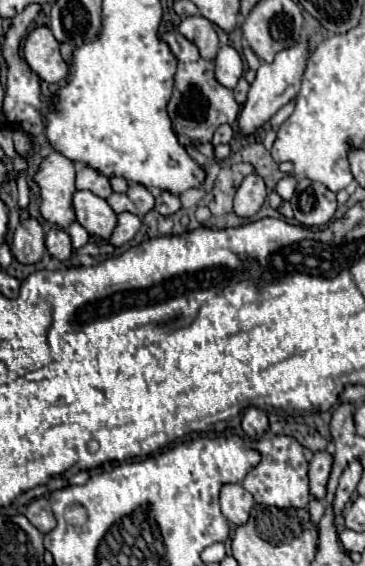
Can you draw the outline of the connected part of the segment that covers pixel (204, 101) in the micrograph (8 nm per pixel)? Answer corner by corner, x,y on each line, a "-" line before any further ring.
177,31
163,33
161,39
171,47
173,55
179,61
179,67
175,73
173,97
167,105
169,117
173,121
173,131
177,137
187,137
187,143
191,143
193,147
197,147
201,143
209,143
219,125
237,121
241,105
235,101
231,89
217,83
217,79
213,75
213,63
201,59
197,47
189,39
185,39

